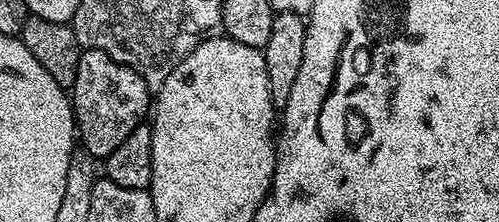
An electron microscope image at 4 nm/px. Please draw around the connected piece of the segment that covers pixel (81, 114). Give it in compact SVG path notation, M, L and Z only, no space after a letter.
M94 47L82 50L78 61L78 69L75 72L75 81L71 88L71 102L75 116L76 126L79 128L79 143L83 146L84 154L92 155L94 160L104 161L120 145L131 129L135 129L150 114L151 91L145 84L145 79L136 67L129 67L126 63L115 61L107 53L103 53Z

